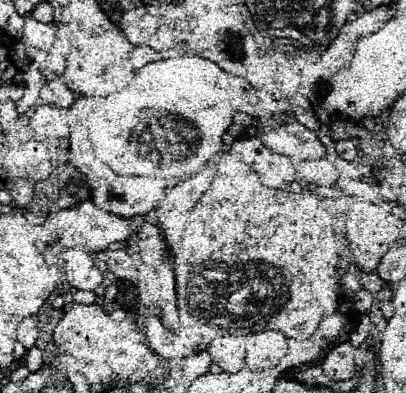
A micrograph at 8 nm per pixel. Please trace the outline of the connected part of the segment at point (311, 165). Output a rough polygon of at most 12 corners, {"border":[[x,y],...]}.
{"border":[[312,159],[298,165],[304,183],[332,185],[336,173],[330,161]]}

